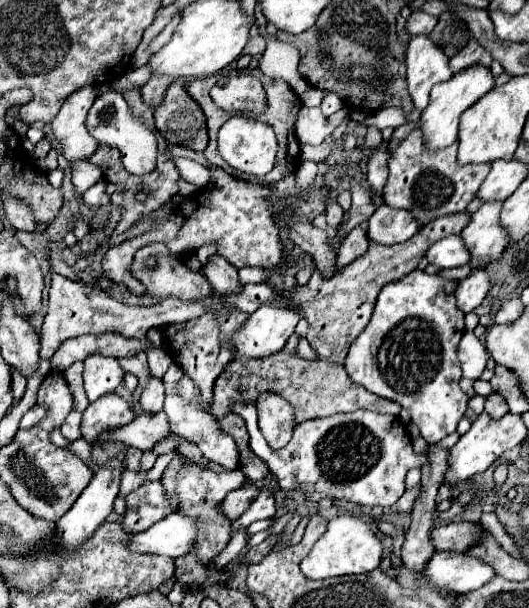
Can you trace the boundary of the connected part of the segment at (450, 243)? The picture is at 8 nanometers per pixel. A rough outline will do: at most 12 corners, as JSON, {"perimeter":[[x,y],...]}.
{"perimeter":[[459,235],[433,243],[427,261],[439,269],[465,265],[471,257]]}

